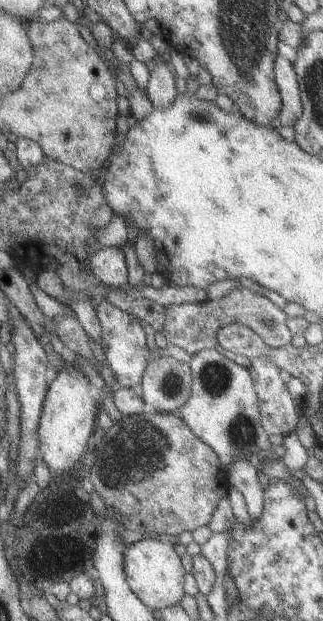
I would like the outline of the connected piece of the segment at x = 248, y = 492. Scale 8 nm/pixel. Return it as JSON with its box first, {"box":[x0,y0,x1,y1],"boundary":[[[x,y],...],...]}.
{"box":[228,460,263,522],"boundary":[[[234,460],[228,466],[228,485],[231,488],[236,488],[243,495],[251,522],[256,522],[262,512],[263,488],[258,484],[256,476],[258,476],[258,472],[247,460]]]}

